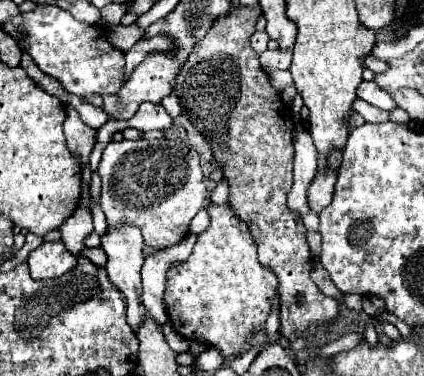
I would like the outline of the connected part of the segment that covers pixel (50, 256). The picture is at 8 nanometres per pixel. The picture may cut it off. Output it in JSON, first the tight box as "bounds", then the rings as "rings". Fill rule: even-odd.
{"bounds":[28,241,78,279],"rings":[[[62,241],[42,243],[28,257],[30,275],[34,279],[52,279],[68,273],[76,265],[78,257],[72,255]]]}

